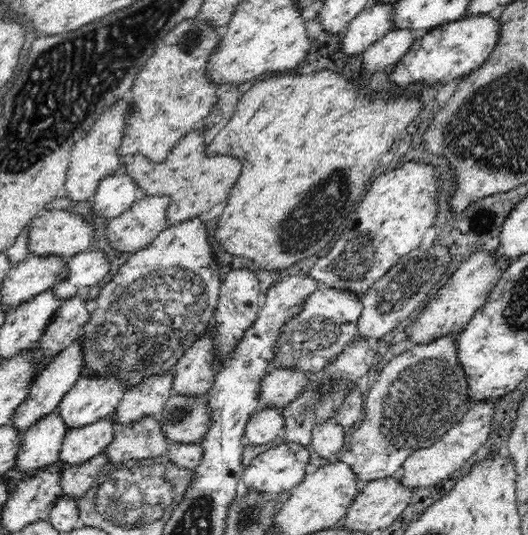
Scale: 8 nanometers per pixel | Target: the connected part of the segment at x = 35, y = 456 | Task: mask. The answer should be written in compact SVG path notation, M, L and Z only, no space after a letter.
M56 408L24 430L16 458L16 465L24 470L24 475L60 459L60 448L68 429L62 413Z

